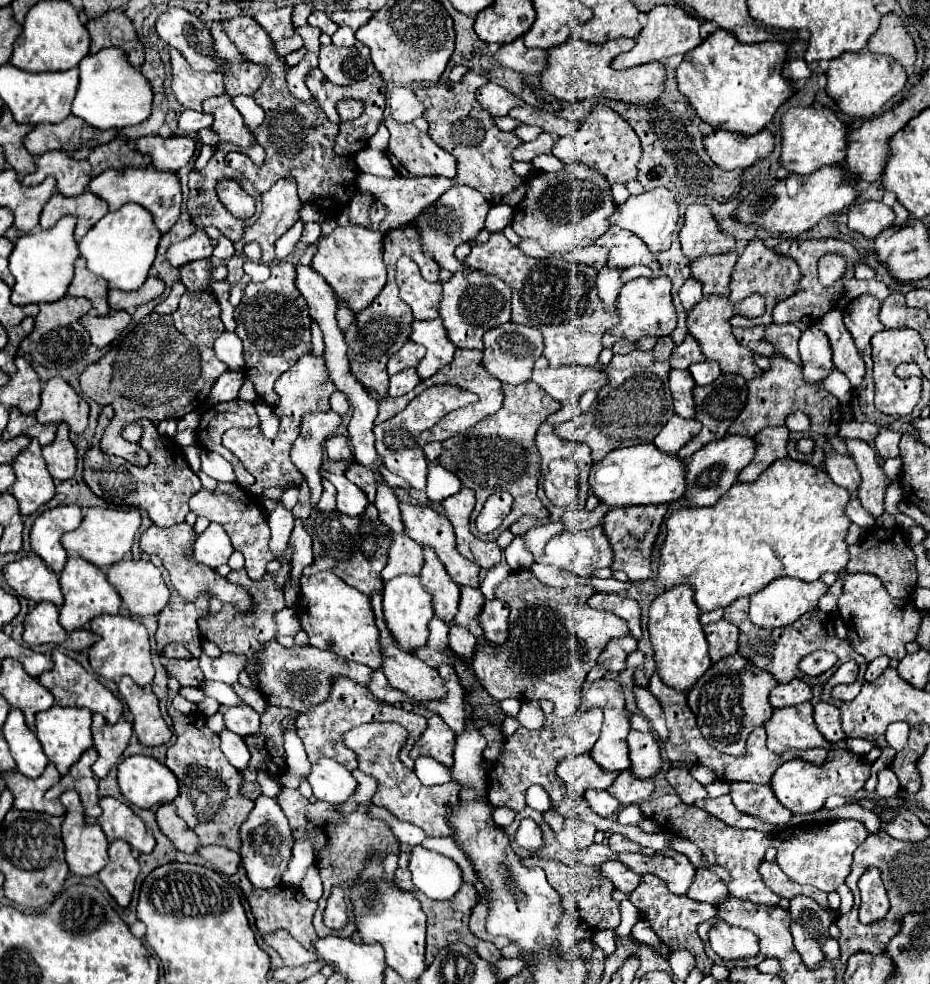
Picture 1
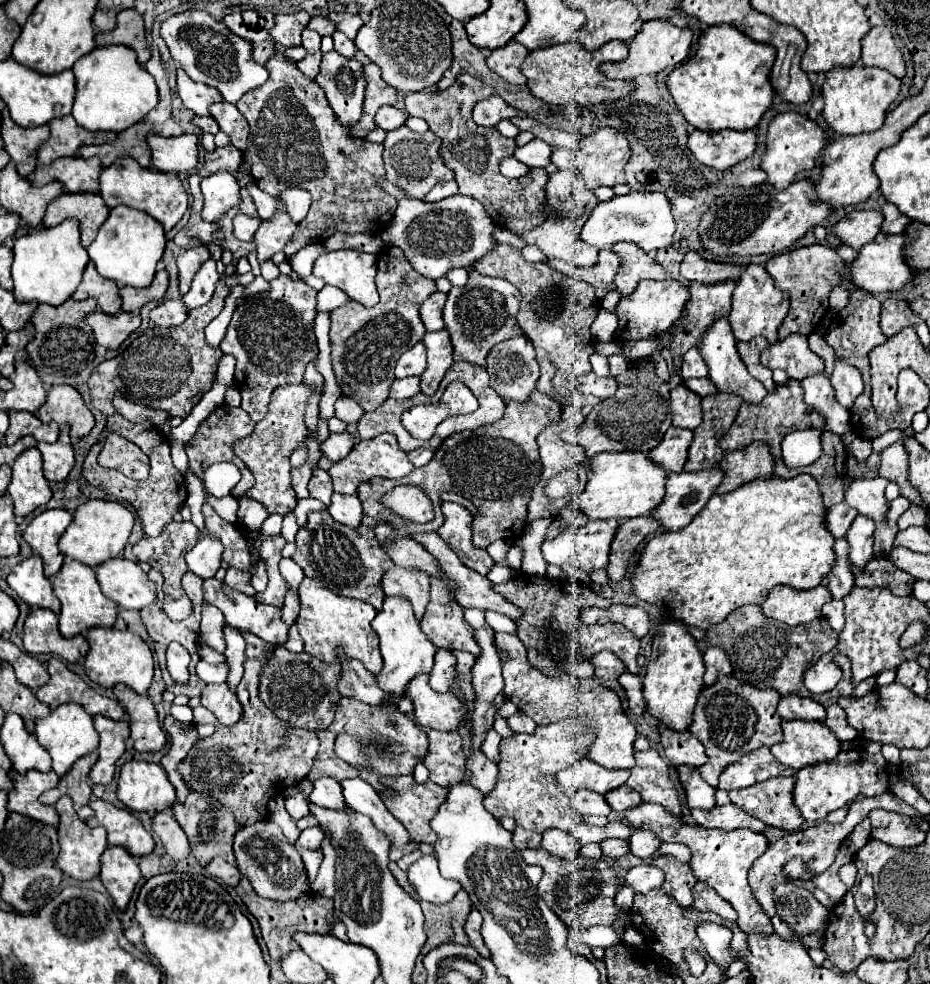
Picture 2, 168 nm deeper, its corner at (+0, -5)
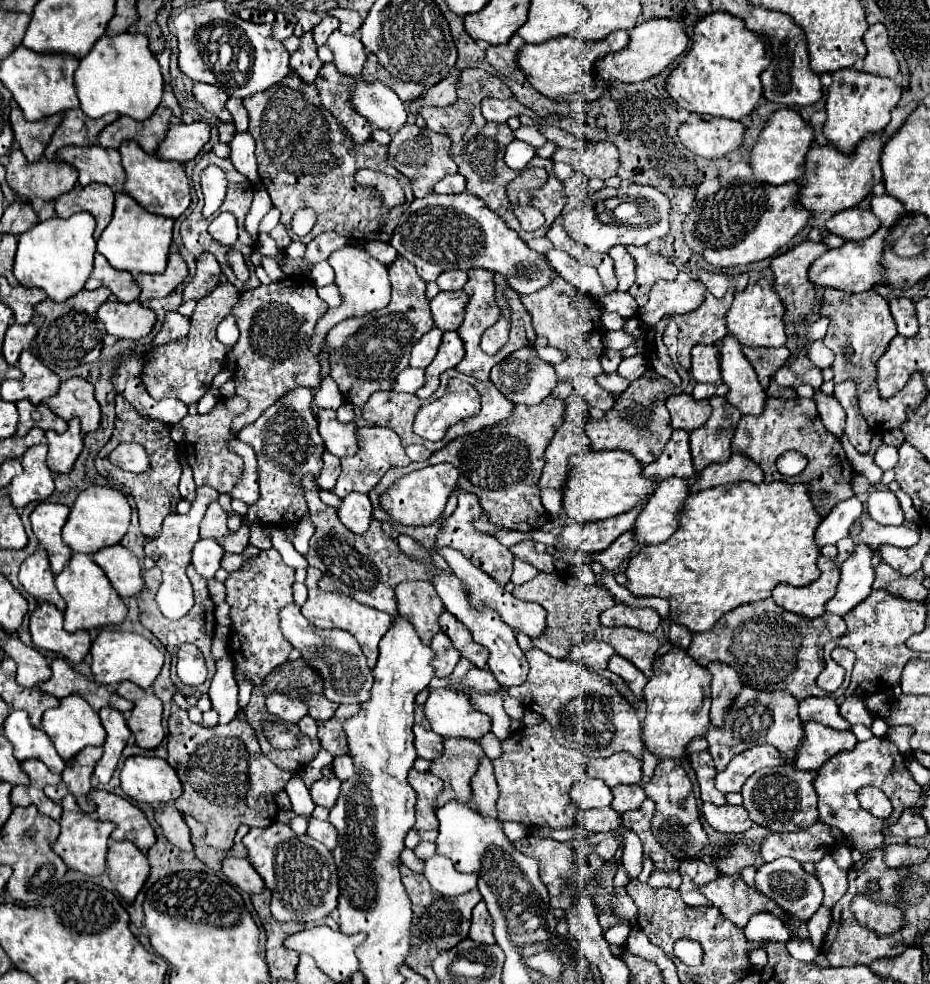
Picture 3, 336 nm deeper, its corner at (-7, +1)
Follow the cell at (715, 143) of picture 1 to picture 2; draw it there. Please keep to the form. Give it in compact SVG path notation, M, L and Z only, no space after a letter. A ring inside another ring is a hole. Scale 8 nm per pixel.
M693 130L687 138L687 148L701 164L727 170L753 154L755 140L757 136L753 130Z

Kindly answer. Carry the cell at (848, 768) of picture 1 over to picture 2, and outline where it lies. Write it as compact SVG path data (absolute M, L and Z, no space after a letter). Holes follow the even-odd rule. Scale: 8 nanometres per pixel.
M865 748L841 750L837 754L837 762L829 760L823 764L811 764L795 772L795 806L801 810L807 822L817 822L825 818L831 810L849 806L857 796L873 798L889 790L889 774L887 762L883 754L867 754Z

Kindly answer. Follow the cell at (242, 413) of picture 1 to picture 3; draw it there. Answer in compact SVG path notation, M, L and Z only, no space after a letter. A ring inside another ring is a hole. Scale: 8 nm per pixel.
M240 396L234 398L218 398L218 404L204 416L186 416L182 420L182 426L186 430L186 452L188 452L188 464L194 470L196 486L212 486L218 492L230 492L238 480L242 478L244 462L238 454L228 450L228 444L236 438L234 432L230 432L232 418L238 414L244 414L248 410L248 402Z

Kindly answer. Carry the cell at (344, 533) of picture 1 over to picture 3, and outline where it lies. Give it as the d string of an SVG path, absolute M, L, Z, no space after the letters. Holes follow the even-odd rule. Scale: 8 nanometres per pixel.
M306 474L302 478L302 488L304 488L308 510L316 526L316 532L310 540L310 550L304 558L308 566L314 566L322 572L322 580L318 582L320 590L346 594L366 606L388 612L394 618L396 616L396 596L394 596L396 584L402 580L430 580L434 574L434 568L424 562L404 556L398 548L398 542L392 540L382 530L378 520L372 520L370 528L360 536L346 530L346 526L342 526L336 514L336 508L326 506L318 498L318 490L316 490L316 482L312 474Z

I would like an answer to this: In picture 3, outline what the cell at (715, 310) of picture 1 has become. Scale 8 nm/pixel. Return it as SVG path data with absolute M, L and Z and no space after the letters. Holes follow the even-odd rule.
M730 334L720 342L720 374L730 388L726 400L742 414L760 414L766 402L766 392L758 382L754 368L742 354L742 344Z

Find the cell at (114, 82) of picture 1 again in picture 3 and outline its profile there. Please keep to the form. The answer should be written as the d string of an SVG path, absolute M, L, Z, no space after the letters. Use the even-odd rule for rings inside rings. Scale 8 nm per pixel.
M116 34L102 36L92 50L80 60L74 74L80 108L90 118L100 118L108 112L130 116L138 122L150 118L162 100L162 74L156 56L148 48L148 38L144 34Z

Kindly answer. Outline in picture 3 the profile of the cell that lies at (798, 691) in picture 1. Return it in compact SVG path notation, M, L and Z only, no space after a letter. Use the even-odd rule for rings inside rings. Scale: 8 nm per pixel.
M806 698L798 704L798 714L802 722L814 720L836 730L850 730L850 724L838 714L838 704L834 698Z

